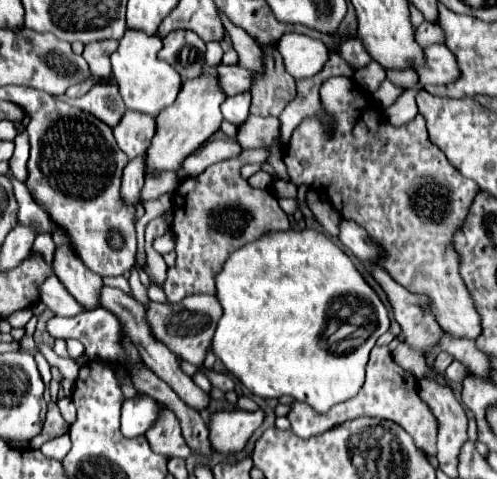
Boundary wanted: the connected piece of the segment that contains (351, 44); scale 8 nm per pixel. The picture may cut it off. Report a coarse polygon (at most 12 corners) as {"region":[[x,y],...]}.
{"region":[[357,37],[341,43],[341,57],[355,69],[373,61]]}

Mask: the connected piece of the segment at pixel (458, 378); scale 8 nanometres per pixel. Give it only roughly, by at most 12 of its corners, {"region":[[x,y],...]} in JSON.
{"region":[[453,361],[445,370],[452,383],[462,382],[468,369],[461,362]]}

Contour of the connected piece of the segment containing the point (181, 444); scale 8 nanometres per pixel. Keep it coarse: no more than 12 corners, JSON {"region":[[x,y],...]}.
{"region":[[167,407],[145,435],[155,453],[187,459],[191,449]]}

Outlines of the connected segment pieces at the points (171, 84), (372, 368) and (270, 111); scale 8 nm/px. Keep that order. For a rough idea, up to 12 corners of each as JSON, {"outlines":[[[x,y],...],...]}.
{"outlines":[[[125,31],[111,55],[127,109],[157,117],[181,77],[157,35]],[[373,347],[357,397],[323,415],[293,403],[295,435],[309,439],[361,415],[401,425],[437,455],[437,421],[415,375]],[[277,49],[251,91],[251,115],[279,117],[295,81]]]}

